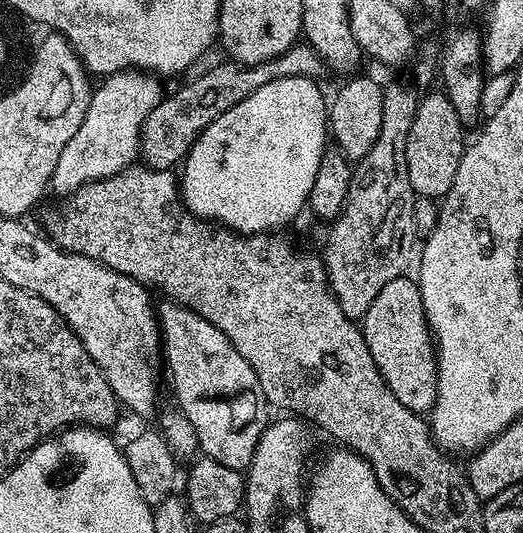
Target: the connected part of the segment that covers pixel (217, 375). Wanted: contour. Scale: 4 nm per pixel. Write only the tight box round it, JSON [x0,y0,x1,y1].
[155,299,271,470]

